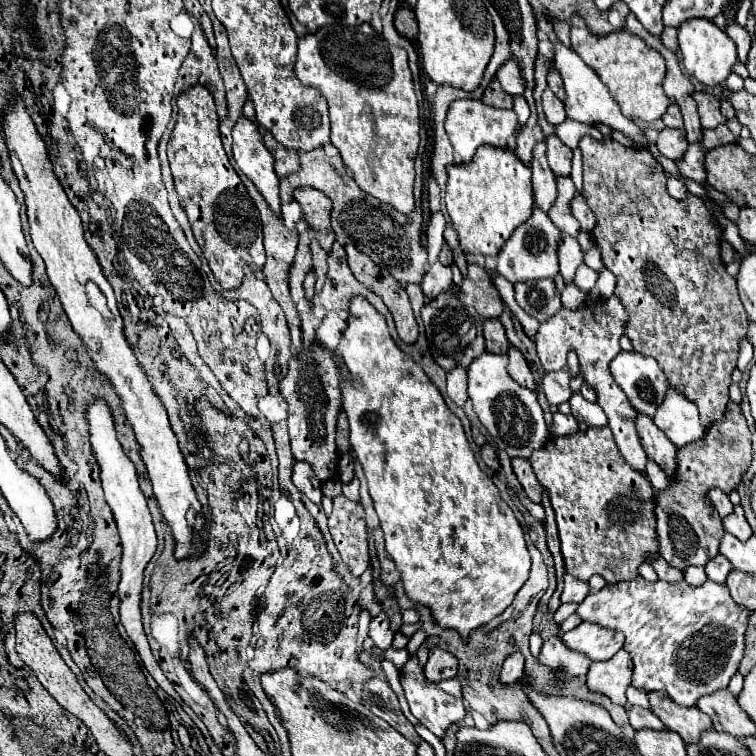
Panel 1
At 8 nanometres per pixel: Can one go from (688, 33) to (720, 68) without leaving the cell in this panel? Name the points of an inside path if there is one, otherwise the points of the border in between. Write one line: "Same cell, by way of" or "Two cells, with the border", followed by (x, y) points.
Same cell, by way of (712, 57)

